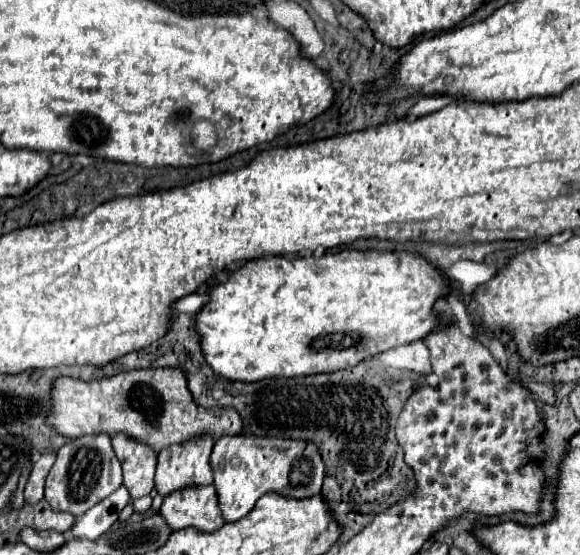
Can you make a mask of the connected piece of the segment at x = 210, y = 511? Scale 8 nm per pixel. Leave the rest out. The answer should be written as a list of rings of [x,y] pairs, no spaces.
[[[214,485],[184,487],[172,491],[164,497],[160,513],[174,531],[186,527],[214,531],[224,525]]]

